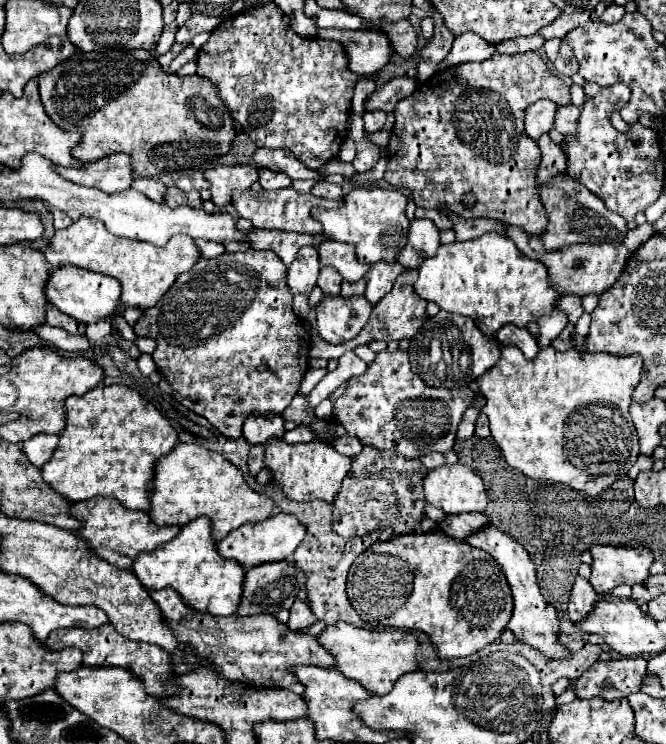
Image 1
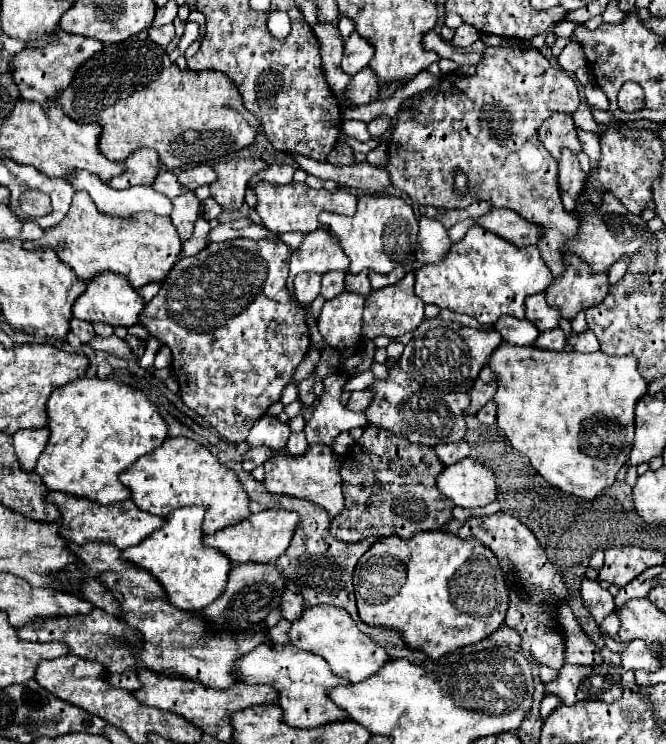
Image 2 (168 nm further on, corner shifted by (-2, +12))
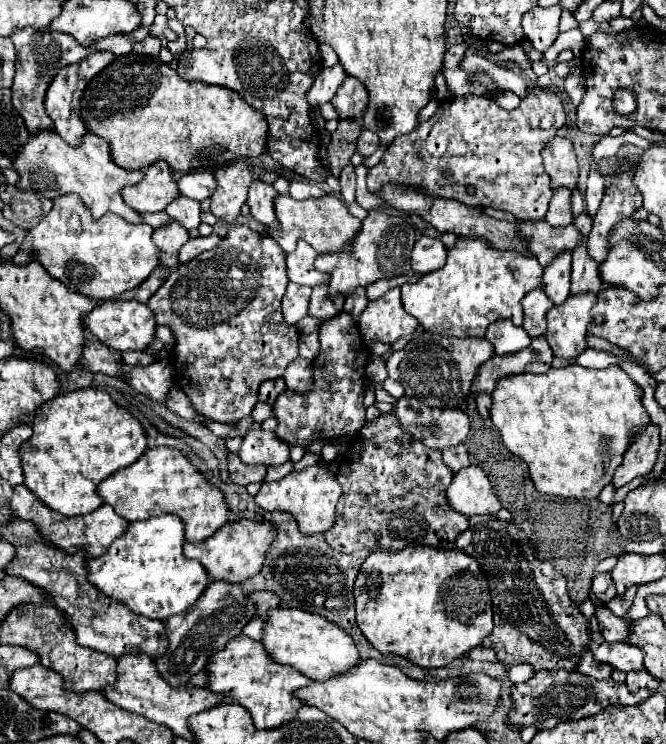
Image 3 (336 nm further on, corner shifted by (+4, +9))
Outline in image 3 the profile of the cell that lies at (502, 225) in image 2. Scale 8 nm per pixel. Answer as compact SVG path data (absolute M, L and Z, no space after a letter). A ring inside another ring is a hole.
M520 221L524 239L528 239L528 251L538 257L540 265L546 267L558 251L574 249L580 243L580 235L574 225L568 227L548 227L544 221Z

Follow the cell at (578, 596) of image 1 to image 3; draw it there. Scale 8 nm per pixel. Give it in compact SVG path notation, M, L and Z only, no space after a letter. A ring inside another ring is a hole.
M596 605L596 619L604 641L614 643L614 641L624 641L628 637L628 623L616 617L606 605Z

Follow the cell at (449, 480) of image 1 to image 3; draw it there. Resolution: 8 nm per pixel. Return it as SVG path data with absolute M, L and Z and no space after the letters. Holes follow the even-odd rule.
M482 467L460 469L446 489L450 507L466 517L470 515L494 515L502 509L502 503L492 491L492 483Z

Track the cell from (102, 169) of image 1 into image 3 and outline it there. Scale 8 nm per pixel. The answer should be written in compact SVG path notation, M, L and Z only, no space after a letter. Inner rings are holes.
M152 163L144 169L144 179L136 185L124 187L126 205L136 211L164 211L170 201L178 197L178 187L168 163Z

